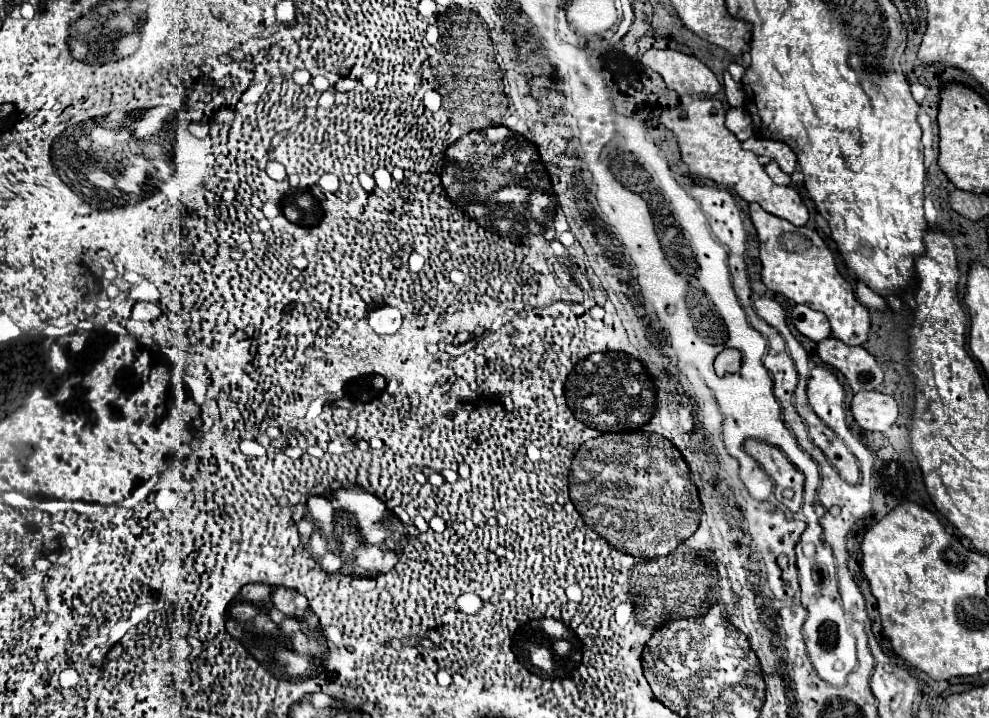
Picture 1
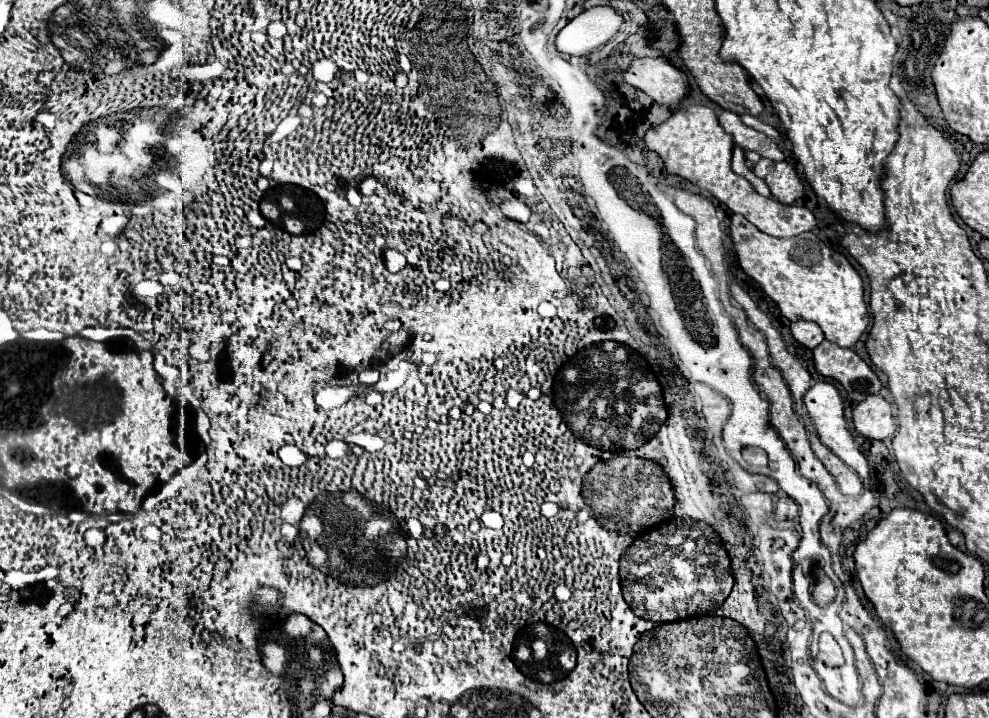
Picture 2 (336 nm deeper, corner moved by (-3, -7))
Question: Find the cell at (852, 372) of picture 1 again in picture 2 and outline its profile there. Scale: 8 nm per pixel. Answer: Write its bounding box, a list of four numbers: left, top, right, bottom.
[813,340,881,402]

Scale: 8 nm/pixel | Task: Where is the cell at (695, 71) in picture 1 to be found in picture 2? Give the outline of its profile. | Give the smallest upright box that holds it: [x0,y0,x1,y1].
[623,58,687,106]

